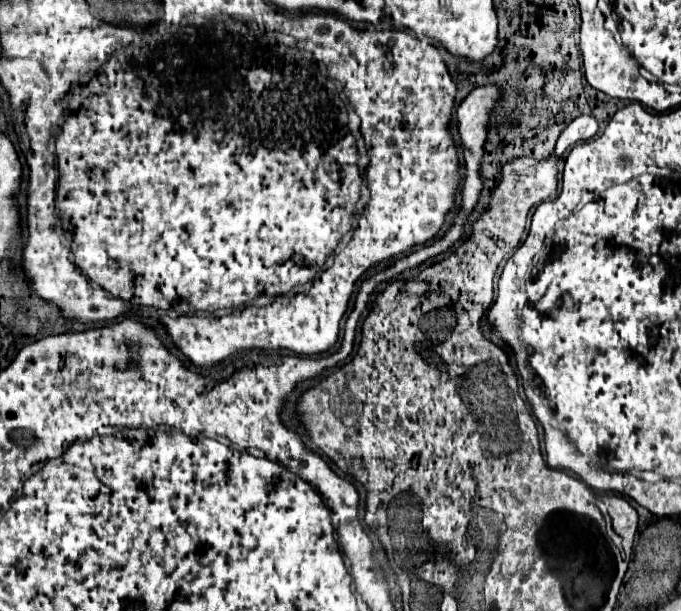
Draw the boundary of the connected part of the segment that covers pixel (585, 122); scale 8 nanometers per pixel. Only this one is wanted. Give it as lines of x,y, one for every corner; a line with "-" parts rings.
578,116
576,120
572,120
564,132
560,134
558,142
556,142
556,148
554,148
554,154
556,156
562,156
566,150
570,150
574,144
582,142
582,140
588,140
592,138
594,134
598,132
598,122
594,116

